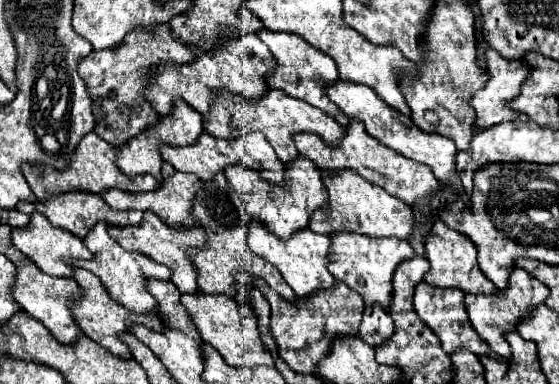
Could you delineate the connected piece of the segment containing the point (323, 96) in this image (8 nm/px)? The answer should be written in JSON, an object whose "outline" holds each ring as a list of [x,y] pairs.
{"outline":[[[264,29],[264,33],[258,33],[258,37],[268,45],[268,49],[272,51],[272,55],[278,61],[276,73],[268,75],[270,89],[282,89],[286,95],[290,95],[294,99],[302,99],[302,101],[306,101],[306,103],[322,109],[324,113],[328,113],[330,117],[334,117],[336,121],[340,121],[340,125],[344,125],[344,127],[350,125],[348,123],[350,119],[342,113],[342,109],[338,109],[328,99],[328,93],[326,93],[326,89],[338,81],[336,63],[328,55],[320,53],[318,49],[312,49],[306,41],[300,41],[300,37],[296,37],[292,33],[274,33],[274,31]]]}

